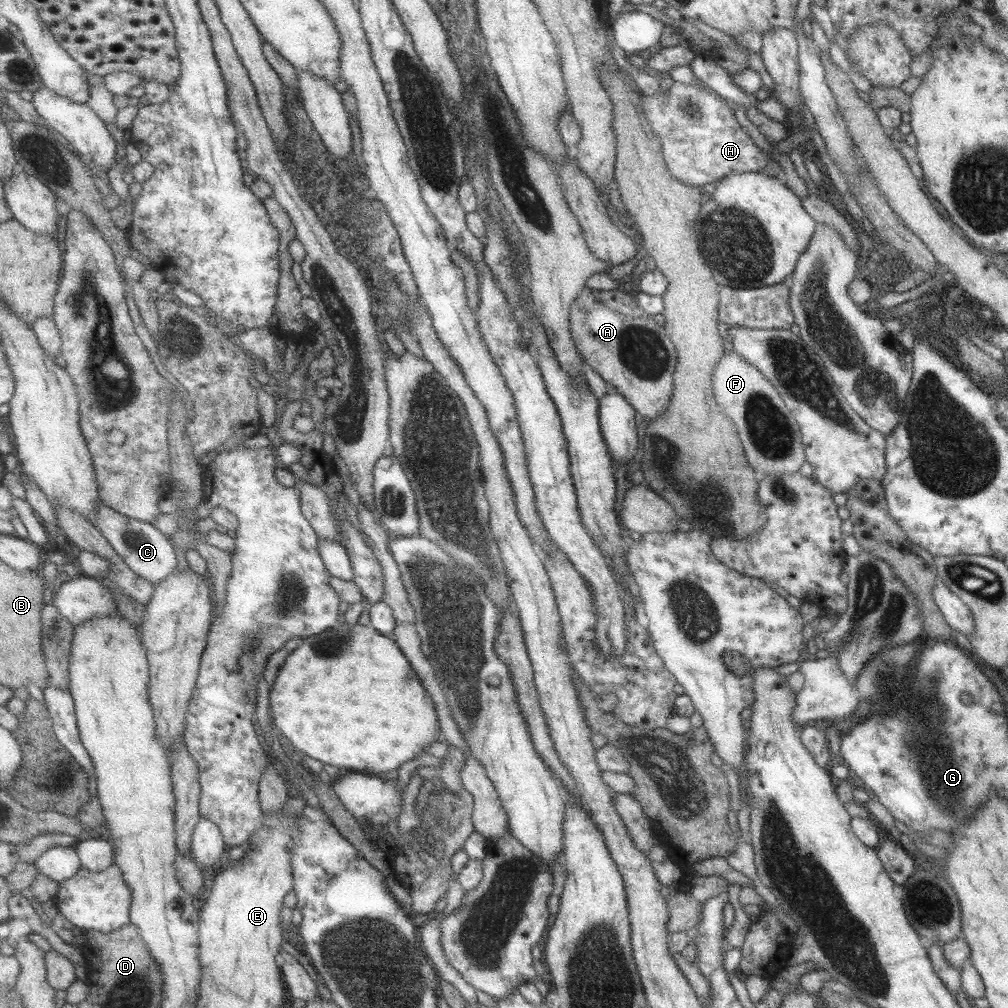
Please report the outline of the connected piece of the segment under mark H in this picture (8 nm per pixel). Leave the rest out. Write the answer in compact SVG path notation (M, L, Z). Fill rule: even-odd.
M694 79L690 85L676 81L669 81L669 85L668 93L659 90L651 96L642 95L641 106L651 132L660 142L667 170L679 182L709 188L727 174L755 172L767 163L775 163L740 128L725 101L711 89L705 89L699 80L697 85Z

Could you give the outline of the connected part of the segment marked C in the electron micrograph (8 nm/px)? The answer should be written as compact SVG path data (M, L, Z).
M102 501L99 502L99 511L94 516L94 526L103 532L103 535L111 542L111 546L126 560L127 566L139 573L139 576L150 580L153 584L161 584L172 574L176 574L177 554L175 554L175 545L171 543L171 538L155 524L148 524L129 518L124 514L115 511L106 506Z

